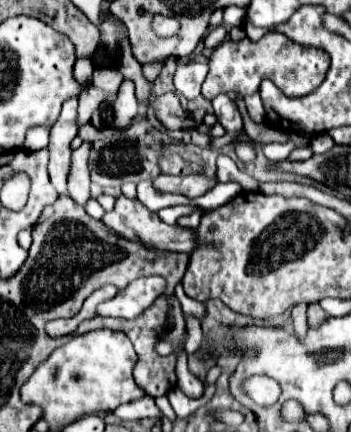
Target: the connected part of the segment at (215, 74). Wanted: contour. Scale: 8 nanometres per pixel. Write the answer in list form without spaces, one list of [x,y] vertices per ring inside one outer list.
[[[268,31],[260,41],[250,41],[248,37],[244,37],[240,41],[228,39],[220,43],[208,57],[208,67],[210,71],[202,83],[202,97],[208,101],[230,91],[242,97],[258,93],[264,77],[272,79],[274,85],[288,97],[302,97],[314,91],[324,81],[330,67],[330,55],[326,55],[324,49],[298,45],[278,31]]]

